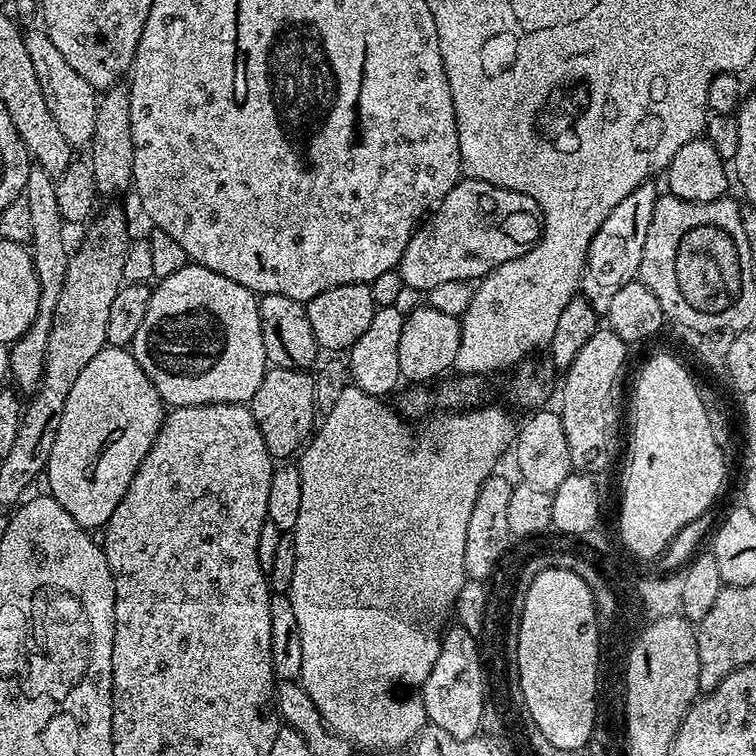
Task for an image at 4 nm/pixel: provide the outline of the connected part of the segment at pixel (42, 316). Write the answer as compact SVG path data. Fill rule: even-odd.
M39 166L29 167L22 196L30 206L30 224L32 226L30 251L32 253L32 261L36 267L36 273L38 274L38 282L40 283L40 305L30 330L26 332L22 339L11 345L10 380L21 393L31 394L35 392L41 378L44 377L44 359L46 358L52 319L58 306L58 298L62 294L62 286L66 282L66 270L68 269L70 252L69 249L64 249L66 222L58 210L58 194L56 193L56 180L54 177L46 170L39 168Z

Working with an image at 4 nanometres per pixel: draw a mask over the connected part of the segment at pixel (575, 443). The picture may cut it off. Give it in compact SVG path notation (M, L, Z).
M607 326L597 327L596 332L582 346L578 358L570 362L563 373L564 389L560 392L558 411L562 418L562 430L566 432L566 446L570 448L570 462L573 469L595 473L595 468L608 464L608 437L606 406L610 384L622 376L624 363L628 360L629 345Z

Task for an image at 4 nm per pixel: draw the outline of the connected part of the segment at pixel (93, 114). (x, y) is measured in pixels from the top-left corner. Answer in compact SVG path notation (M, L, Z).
M43 30L37 32L24 32L26 50L30 53L30 60L34 62L34 70L38 73L38 82L42 82L42 90L46 94L46 104L50 106L50 115L54 122L58 122L58 130L62 130L62 135L66 137L66 142L70 142L73 149L87 149L91 145L96 134L96 123L98 122L98 89L90 86L66 58L62 58L58 46L50 42L48 33Z

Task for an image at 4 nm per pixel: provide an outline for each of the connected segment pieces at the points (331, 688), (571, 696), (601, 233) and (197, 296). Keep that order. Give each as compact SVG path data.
M349 386L342 390L342 394L338 397L338 402L334 402L334 406L319 421L318 427L315 429L314 438L309 439L306 447L299 453L298 467L301 474L302 484L302 500L301 509L298 510L297 524L290 531L292 541L294 542L294 554L296 561L294 562L294 579L290 582L287 596L290 598L290 606L294 606L294 614L298 618L298 634L302 638L302 670L300 671L300 679L298 683L306 690L306 694L310 694L310 702L314 702L314 706L318 708L318 714L322 714L322 718L332 729L340 736L346 737L348 743L357 749L369 748L372 752L392 752L395 748L403 749L411 744L415 736L417 736L426 723L424 714L424 698L421 689L424 687L426 678L430 674L430 670L434 670L434 662L438 662L438 654L440 653L440 642L442 633L445 631L446 625L449 623L448 615L453 615L454 609L457 607L457 600L460 592L466 585L466 577L464 575L464 563L466 562L466 525L470 523L470 510L474 510L474 502L478 498L478 490L482 490L482 486L487 482L489 476L497 471L496 463L500 460L500 455L504 451L509 451L510 445L514 440L514 426L512 428L512 420L500 408L484 408L485 406L477 406L467 410L452 410L447 414L436 414L431 418L425 419L419 432L412 432L412 428L407 419L395 407L392 408L381 397L365 396L358 394L355 387Z
M570 569L542 570L525 596L518 634L518 674L522 698L530 718L552 745L570 750L592 728L592 660L596 660L596 636L592 636L592 592Z
M649 182L638 186L610 214L606 214L606 222L598 226L598 234L588 247L588 257L584 263L584 274L580 277L579 291L585 300L589 300L597 314L607 313L614 294L622 290L640 275L642 266L642 249L646 246L646 234L650 231L650 218L654 218L654 206L658 189L655 183Z
M191 262L182 270L178 270L178 274L170 274L170 278L159 281L152 288L146 319L142 321L138 334L134 334L130 351L132 357L138 362L138 366L142 366L142 370L146 370L146 378L150 378L150 382L154 382L161 400L172 408L202 406L203 404L248 404L254 398L254 394L258 394L258 386L262 386L262 378L270 367L266 358L266 346L262 346L262 318L257 293L252 292L246 286L238 286L238 282L230 282L230 278L222 278L222 274L218 274L214 270Z

